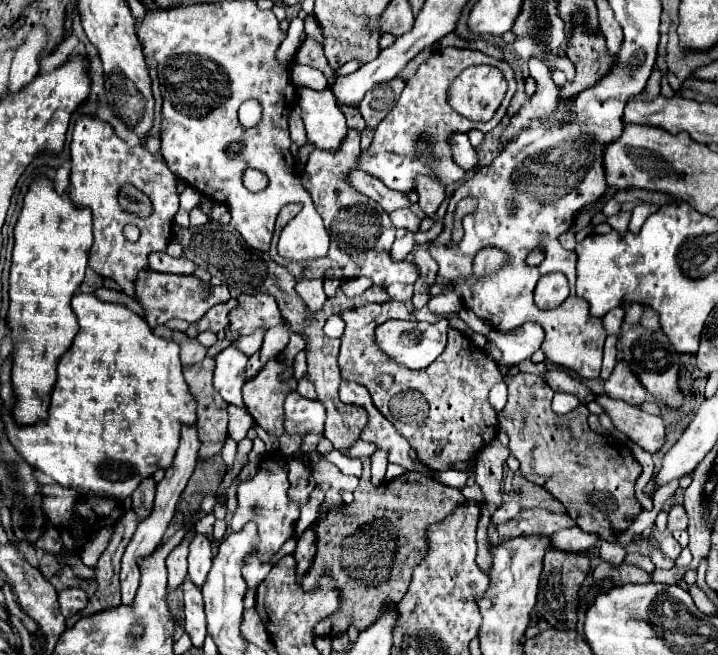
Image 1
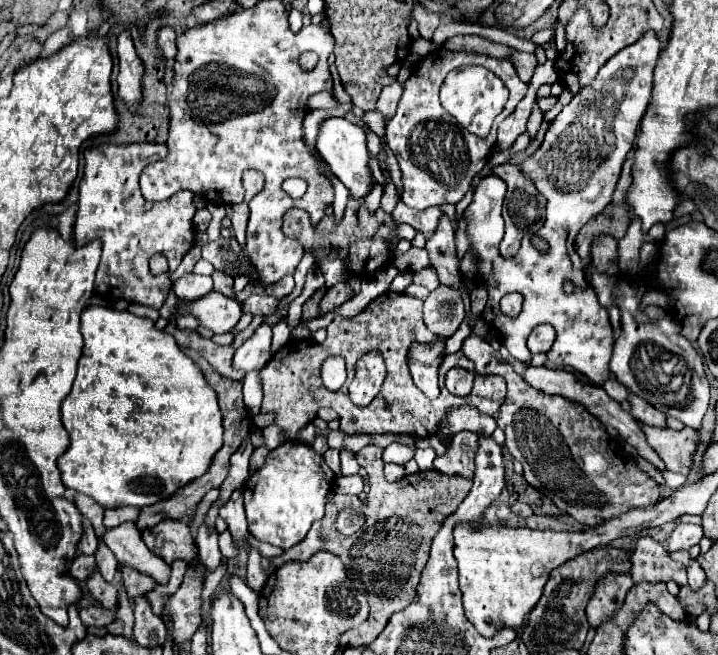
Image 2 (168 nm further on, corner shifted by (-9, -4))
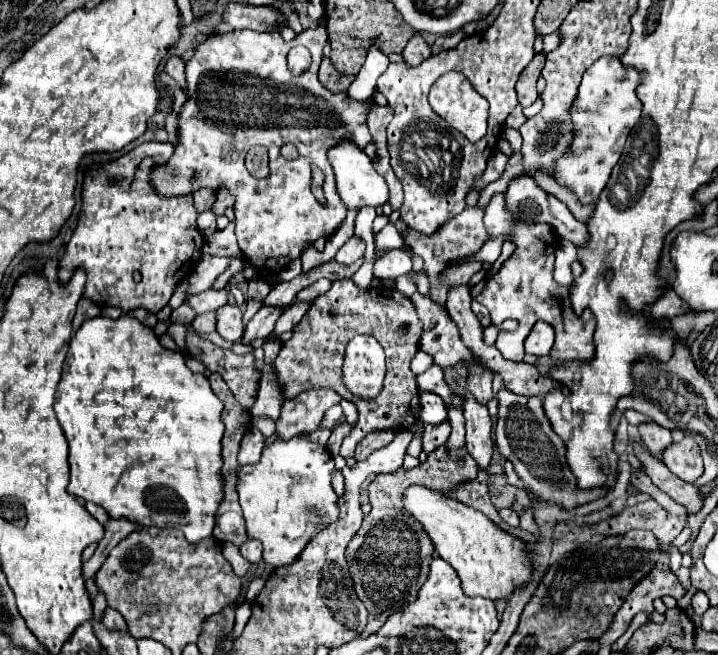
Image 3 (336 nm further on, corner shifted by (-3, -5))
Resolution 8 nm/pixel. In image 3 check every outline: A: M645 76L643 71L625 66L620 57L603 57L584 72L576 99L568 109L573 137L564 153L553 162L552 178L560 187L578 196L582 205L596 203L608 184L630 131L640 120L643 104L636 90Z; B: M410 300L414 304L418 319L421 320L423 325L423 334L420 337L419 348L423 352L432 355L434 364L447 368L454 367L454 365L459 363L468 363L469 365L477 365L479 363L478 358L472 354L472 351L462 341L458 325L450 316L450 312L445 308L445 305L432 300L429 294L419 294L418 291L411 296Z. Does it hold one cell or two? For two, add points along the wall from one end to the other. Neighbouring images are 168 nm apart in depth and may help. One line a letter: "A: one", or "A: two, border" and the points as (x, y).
A: one
B: one

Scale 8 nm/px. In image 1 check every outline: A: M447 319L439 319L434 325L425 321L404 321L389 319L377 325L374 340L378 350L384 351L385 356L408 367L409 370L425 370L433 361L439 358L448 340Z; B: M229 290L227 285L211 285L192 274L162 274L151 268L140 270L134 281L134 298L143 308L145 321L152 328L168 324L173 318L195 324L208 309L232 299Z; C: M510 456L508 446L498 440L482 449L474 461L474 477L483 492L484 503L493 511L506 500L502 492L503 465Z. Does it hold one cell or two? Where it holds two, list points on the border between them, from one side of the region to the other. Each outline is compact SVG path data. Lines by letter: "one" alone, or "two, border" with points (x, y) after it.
A: one
B: one
C: one

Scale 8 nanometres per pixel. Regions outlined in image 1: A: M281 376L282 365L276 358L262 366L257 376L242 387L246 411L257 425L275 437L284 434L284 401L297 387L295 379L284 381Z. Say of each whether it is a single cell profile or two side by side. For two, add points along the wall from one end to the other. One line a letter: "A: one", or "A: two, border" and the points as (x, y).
A: one

